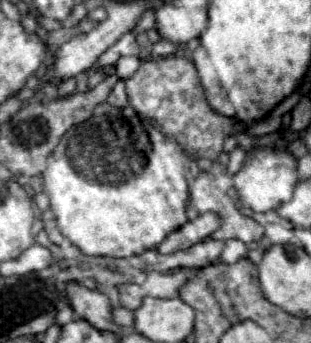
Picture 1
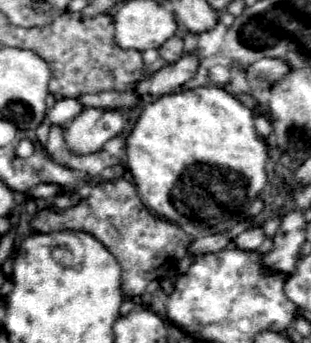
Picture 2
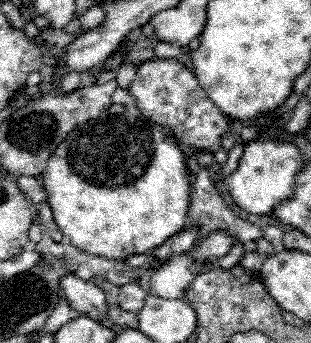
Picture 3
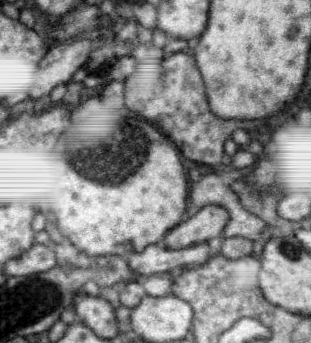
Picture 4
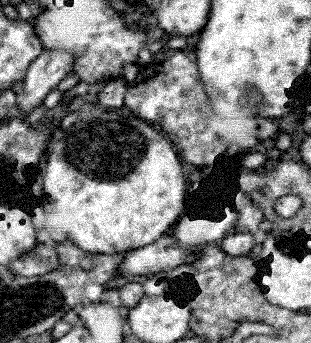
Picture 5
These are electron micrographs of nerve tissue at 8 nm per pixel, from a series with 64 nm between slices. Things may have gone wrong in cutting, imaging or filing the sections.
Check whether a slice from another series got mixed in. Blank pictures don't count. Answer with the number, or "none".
none

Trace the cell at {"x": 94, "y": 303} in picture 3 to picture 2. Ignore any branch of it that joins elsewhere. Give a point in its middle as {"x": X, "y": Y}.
{"x": 193, "y": 14}

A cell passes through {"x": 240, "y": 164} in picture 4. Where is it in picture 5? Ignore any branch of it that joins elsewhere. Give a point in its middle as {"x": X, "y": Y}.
{"x": 253, "y": 161}

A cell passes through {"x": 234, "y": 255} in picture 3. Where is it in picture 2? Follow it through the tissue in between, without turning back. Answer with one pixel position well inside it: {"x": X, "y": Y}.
{"x": 65, "y": 108}

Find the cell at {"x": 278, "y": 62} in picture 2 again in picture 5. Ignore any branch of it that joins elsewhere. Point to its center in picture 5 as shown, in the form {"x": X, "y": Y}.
{"x": 43, "y": 259}

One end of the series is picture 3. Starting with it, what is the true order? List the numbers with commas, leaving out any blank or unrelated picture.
3, 1, 4, 5, 2

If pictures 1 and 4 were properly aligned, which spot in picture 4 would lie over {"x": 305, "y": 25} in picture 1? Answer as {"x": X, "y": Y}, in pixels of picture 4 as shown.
{"x": 305, "y": 25}

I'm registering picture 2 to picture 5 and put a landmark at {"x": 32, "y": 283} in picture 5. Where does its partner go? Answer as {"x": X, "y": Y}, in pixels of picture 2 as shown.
{"x": 270, "y": 51}

